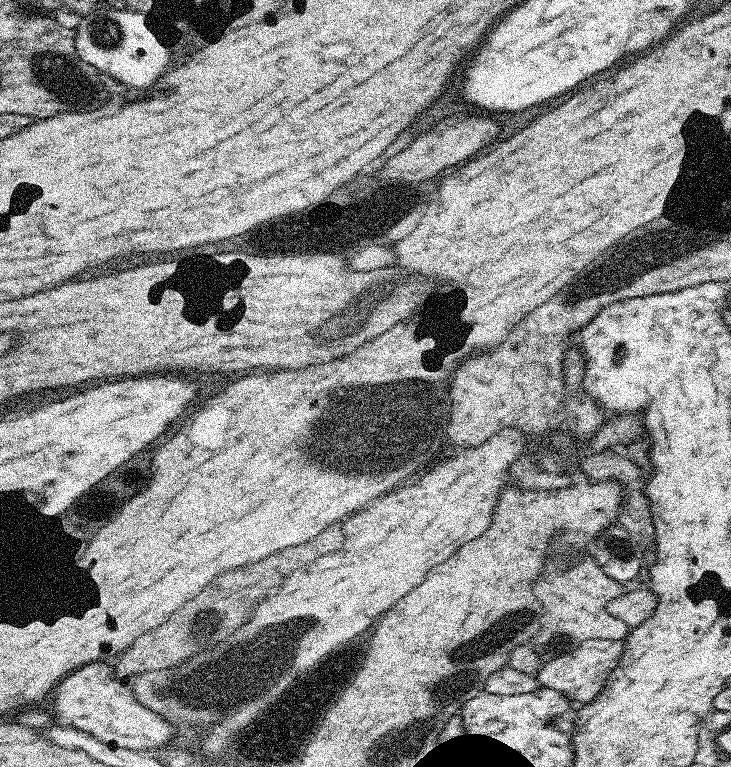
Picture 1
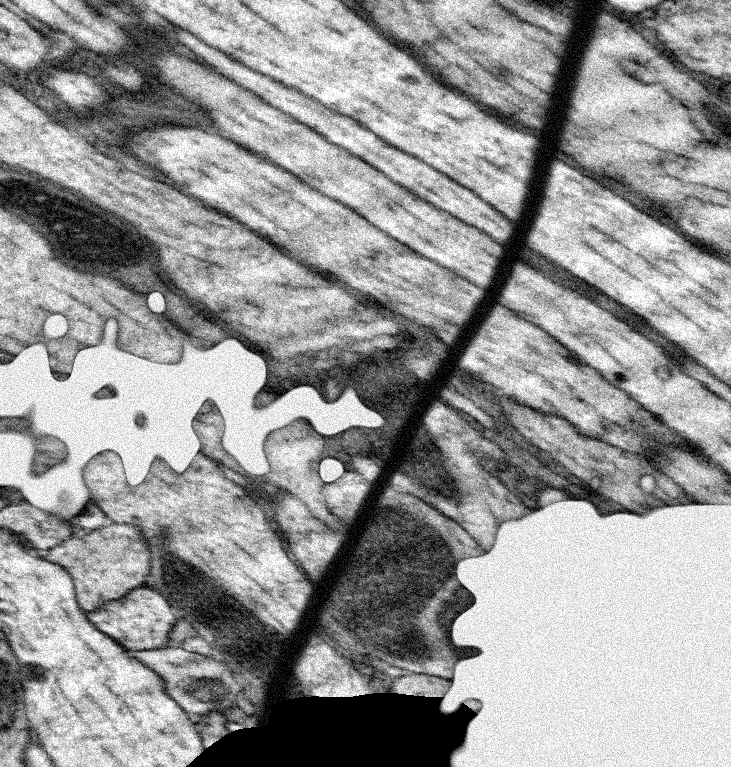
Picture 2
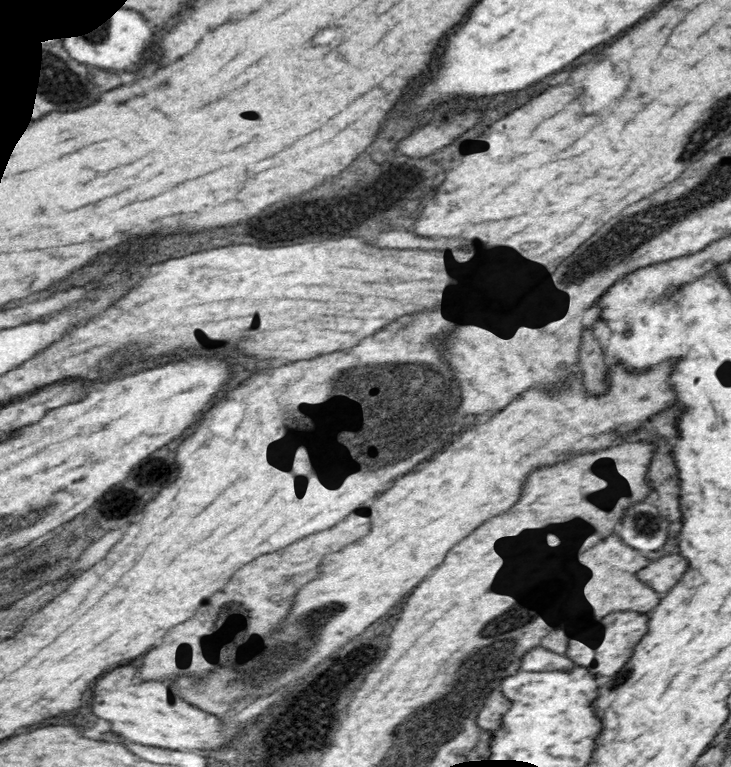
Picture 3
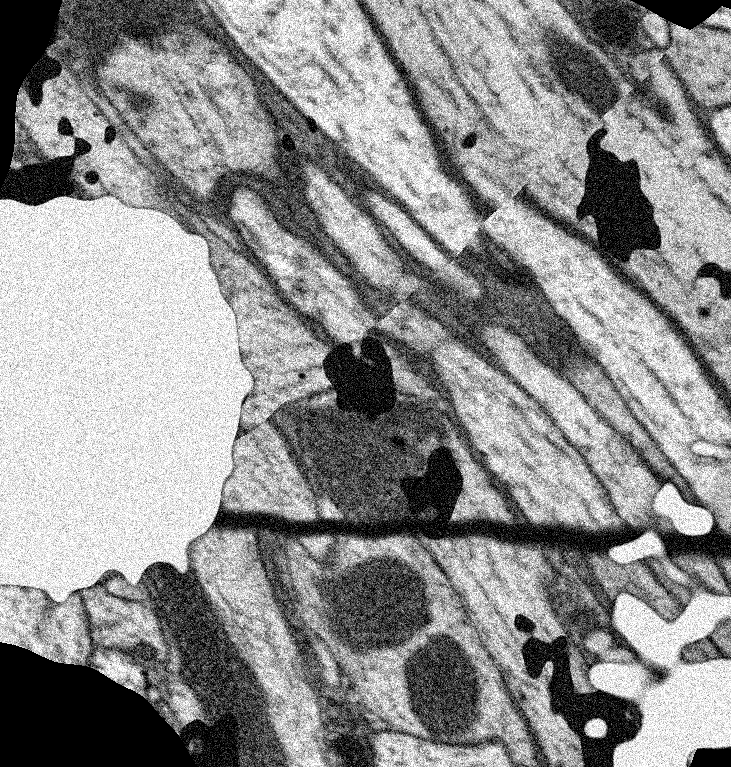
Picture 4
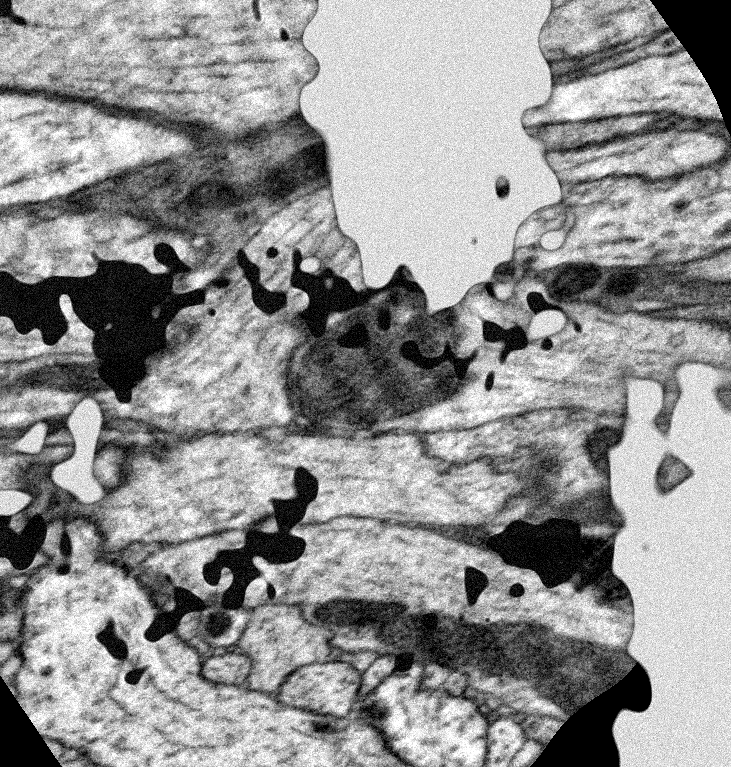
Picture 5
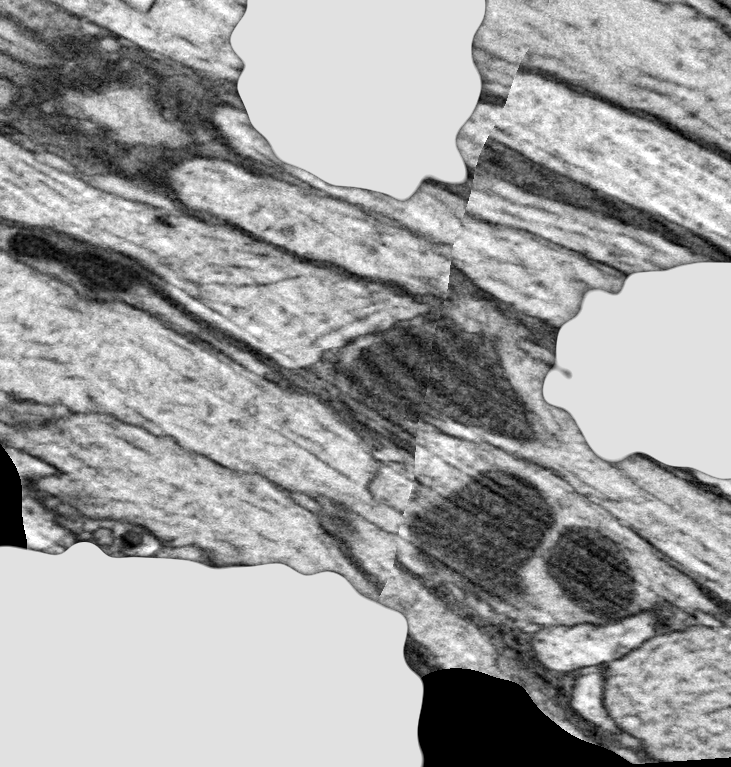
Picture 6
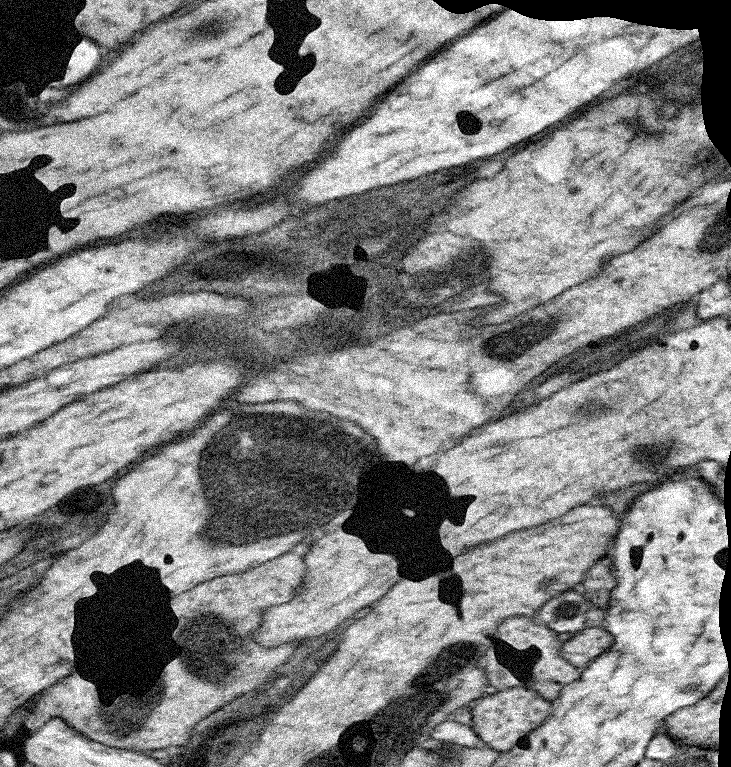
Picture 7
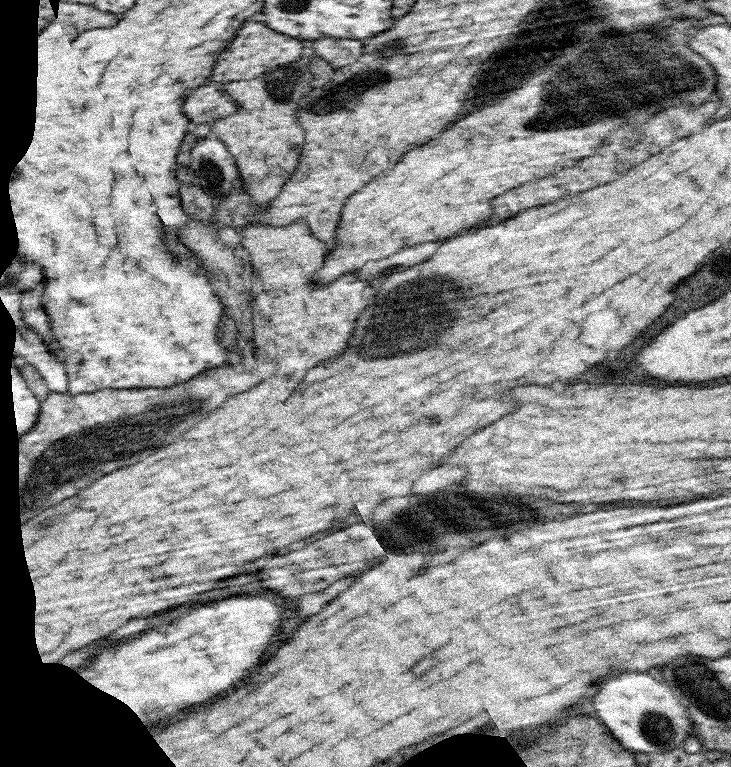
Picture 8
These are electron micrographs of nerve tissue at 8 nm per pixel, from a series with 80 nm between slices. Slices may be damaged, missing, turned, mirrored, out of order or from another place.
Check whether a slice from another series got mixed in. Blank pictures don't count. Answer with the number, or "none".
none

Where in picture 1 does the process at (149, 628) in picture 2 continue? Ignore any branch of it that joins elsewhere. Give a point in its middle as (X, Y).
(581, 675)

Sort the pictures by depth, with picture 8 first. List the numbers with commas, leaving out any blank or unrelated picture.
8, 1, 3, 5, 7, 4, 6, 2

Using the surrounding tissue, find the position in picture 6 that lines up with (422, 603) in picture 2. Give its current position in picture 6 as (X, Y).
(534, 558)

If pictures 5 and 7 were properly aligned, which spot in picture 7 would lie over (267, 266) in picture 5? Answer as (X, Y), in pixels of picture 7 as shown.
(334, 326)

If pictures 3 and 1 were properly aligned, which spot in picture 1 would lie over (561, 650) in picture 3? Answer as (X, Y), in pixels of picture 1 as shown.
(532, 678)

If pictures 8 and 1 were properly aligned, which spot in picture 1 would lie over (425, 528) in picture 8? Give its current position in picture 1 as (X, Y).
(366, 211)

